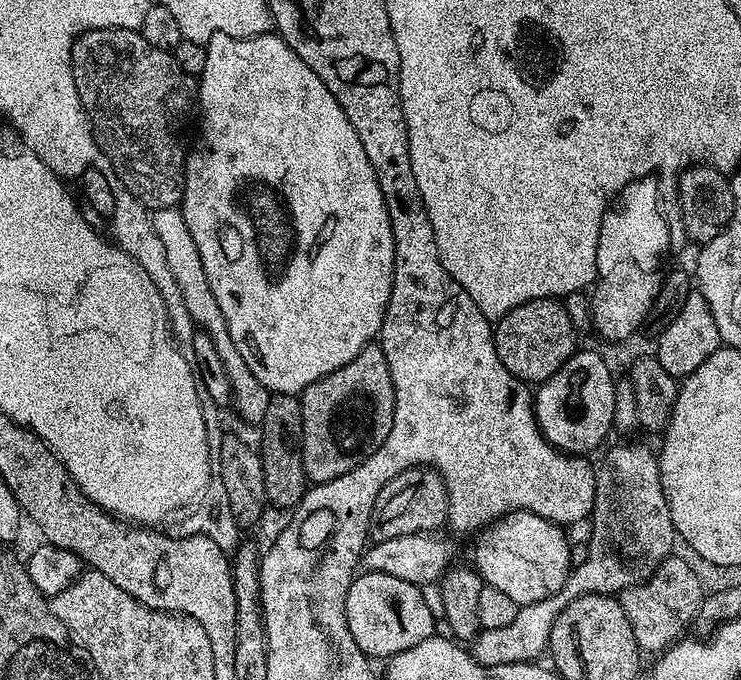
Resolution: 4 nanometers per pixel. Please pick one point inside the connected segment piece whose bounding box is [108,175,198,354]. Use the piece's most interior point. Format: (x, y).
(132, 231)

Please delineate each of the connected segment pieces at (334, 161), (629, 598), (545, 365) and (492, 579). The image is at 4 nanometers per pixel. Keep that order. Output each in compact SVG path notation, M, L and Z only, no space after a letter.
M216 32L206 45L206 70L198 77L198 120L200 116L200 137L196 140L196 145L189 147L184 161L184 197L180 199L179 207L186 218L186 227L190 230L190 238L194 238L194 246L198 246L198 255L202 258L202 270L206 270L206 282L210 282L210 294L214 294L214 299L218 302L218 310L222 310L222 318L226 318L226 330L230 330L230 338L234 338L234 346L238 346L238 354L246 358L246 366L254 370L254 378L262 382L272 394L299 394L304 391L306 386L310 386L315 380L321 380L326 374L346 366L350 358L358 354L358 350L365 348L367 344L373 343L379 337L380 327L384 321L384 315L390 302L392 293L392 271L396 268L396 255L394 254L394 234L392 233L392 223L390 214L386 210L386 202L382 198L382 186L378 186L378 178L374 174L374 166L370 166L370 158L366 158L366 150L362 150L362 138L350 126L350 118L338 106L334 94L326 90L326 82L314 74L298 54L281 38L278 34L265 34L263 36L251 36L250 38L234 38L221 32Z
M673 554L656 567L651 578L619 593L618 599L622 610L626 610L626 618L630 618L641 653L659 654L685 635L684 627L697 619L705 595L695 570L679 554Z
M556 298L531 300L511 308L501 320L495 321L492 337L502 366L532 386L550 379L578 348L578 331L563 303Z
M514 511L483 528L475 537L472 562L485 585L509 595L517 606L540 602L558 592L571 572L565 529L533 512Z

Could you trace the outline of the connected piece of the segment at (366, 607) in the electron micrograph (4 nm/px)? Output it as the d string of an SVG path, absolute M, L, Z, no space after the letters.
M361 571L346 594L346 620L355 642L369 658L391 658L433 635L432 608L421 589L390 574Z

